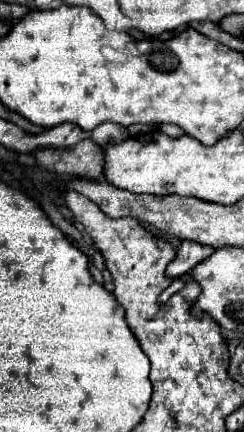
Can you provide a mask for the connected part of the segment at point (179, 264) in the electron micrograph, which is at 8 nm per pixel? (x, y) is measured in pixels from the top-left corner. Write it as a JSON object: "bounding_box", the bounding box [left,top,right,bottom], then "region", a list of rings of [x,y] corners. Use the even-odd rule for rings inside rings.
{"bounding_box":[166,242,212,280],"region":[[[182,242],[176,258],[166,268],[166,278],[174,280],[174,278],[186,274],[190,268],[194,268],[196,264],[200,264],[202,260],[206,260],[210,254],[212,254],[212,248],[202,248],[200,244]]]}

